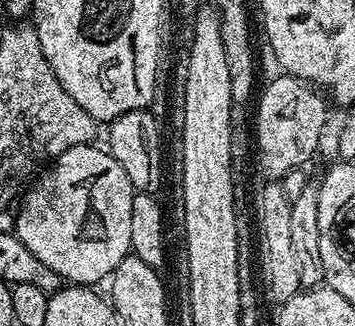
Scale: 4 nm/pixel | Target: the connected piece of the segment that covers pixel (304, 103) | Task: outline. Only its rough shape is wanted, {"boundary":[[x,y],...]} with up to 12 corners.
{"boundary":[[292,76],[255,102],[255,146],[273,180],[304,167],[326,95]]}

